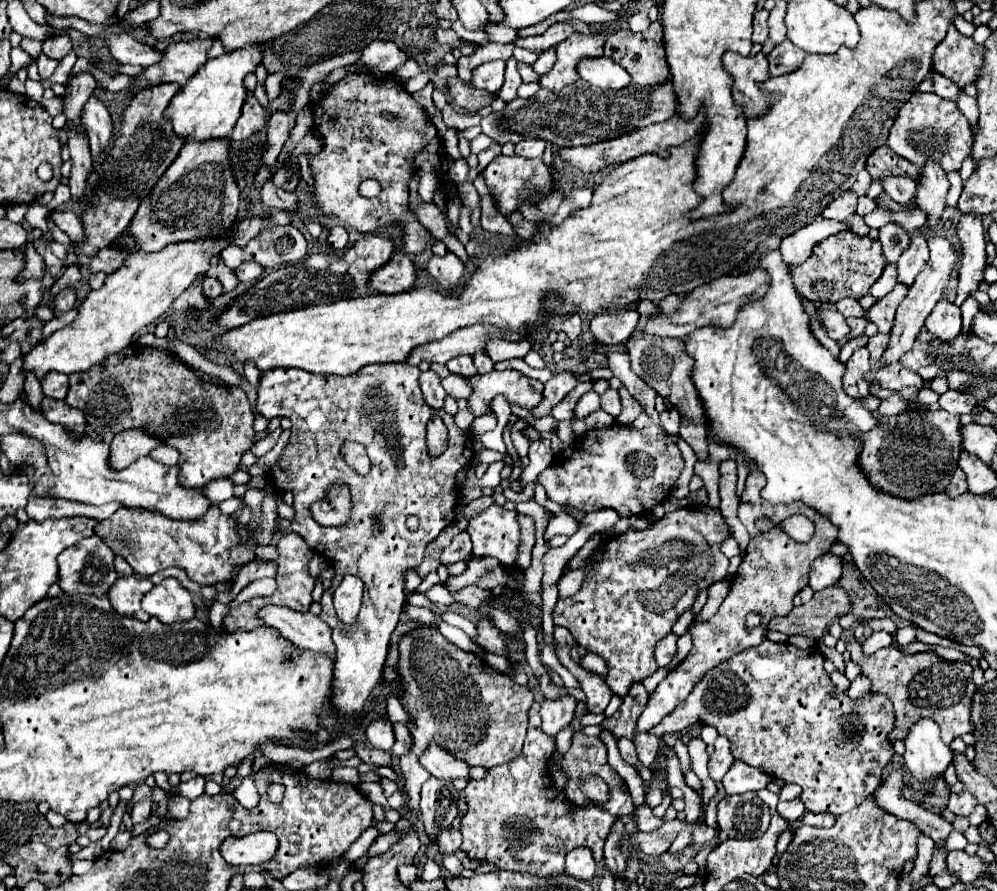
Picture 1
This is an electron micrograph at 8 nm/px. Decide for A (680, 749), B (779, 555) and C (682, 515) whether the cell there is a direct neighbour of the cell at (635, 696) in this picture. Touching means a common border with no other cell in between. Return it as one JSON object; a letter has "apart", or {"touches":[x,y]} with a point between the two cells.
{"A":"apart","B":{"touches":[640,714]},"C":{"touches":[630,687]}}

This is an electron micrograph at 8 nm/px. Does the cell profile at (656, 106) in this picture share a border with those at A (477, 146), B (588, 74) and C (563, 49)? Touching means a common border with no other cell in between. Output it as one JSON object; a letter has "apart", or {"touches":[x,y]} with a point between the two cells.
{"A":{"touches":[488,135]},"B":{"touches":[603,89]},"C":{"touches":[562,88]}}

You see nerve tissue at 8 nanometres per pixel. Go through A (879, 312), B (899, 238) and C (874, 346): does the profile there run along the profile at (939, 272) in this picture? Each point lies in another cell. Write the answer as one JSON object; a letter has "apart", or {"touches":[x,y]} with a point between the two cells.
{"A":{"touches":[896,309]},"B":"apart","C":{"touches":[887,344]}}

